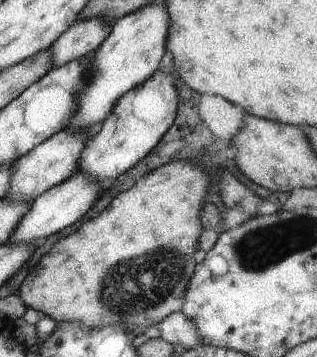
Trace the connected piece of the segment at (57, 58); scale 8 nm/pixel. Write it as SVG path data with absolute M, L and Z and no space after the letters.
M98 18L75 22L48 48L52 67L62 67L95 52L110 29Z

